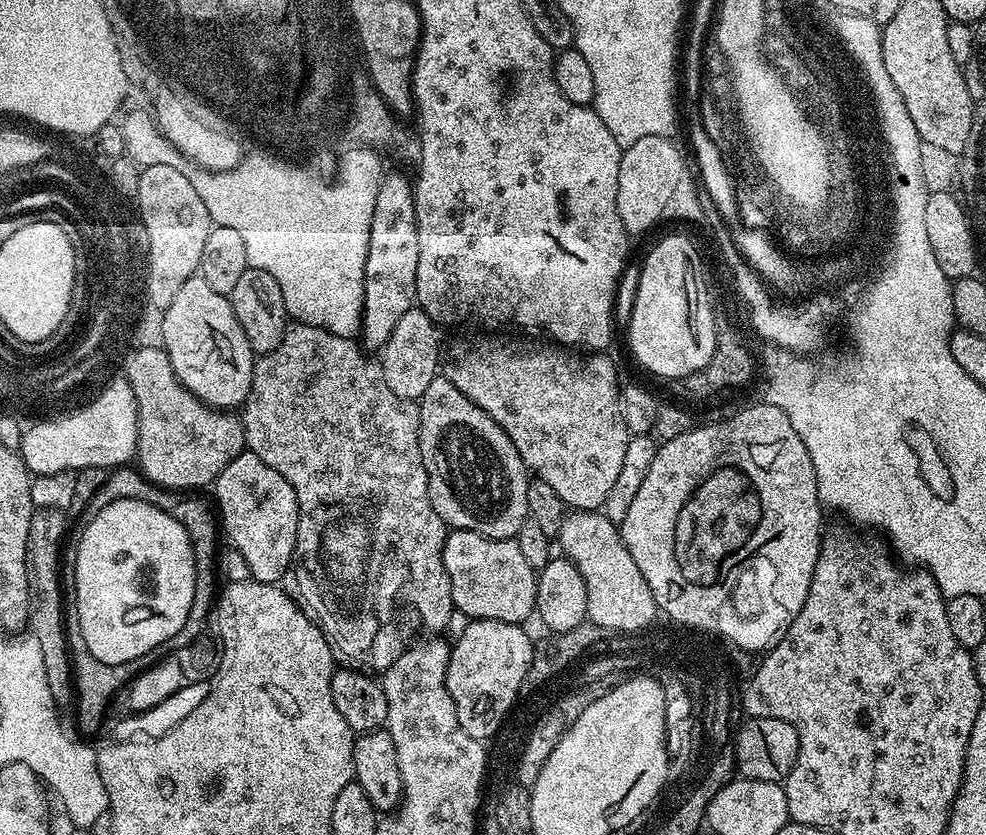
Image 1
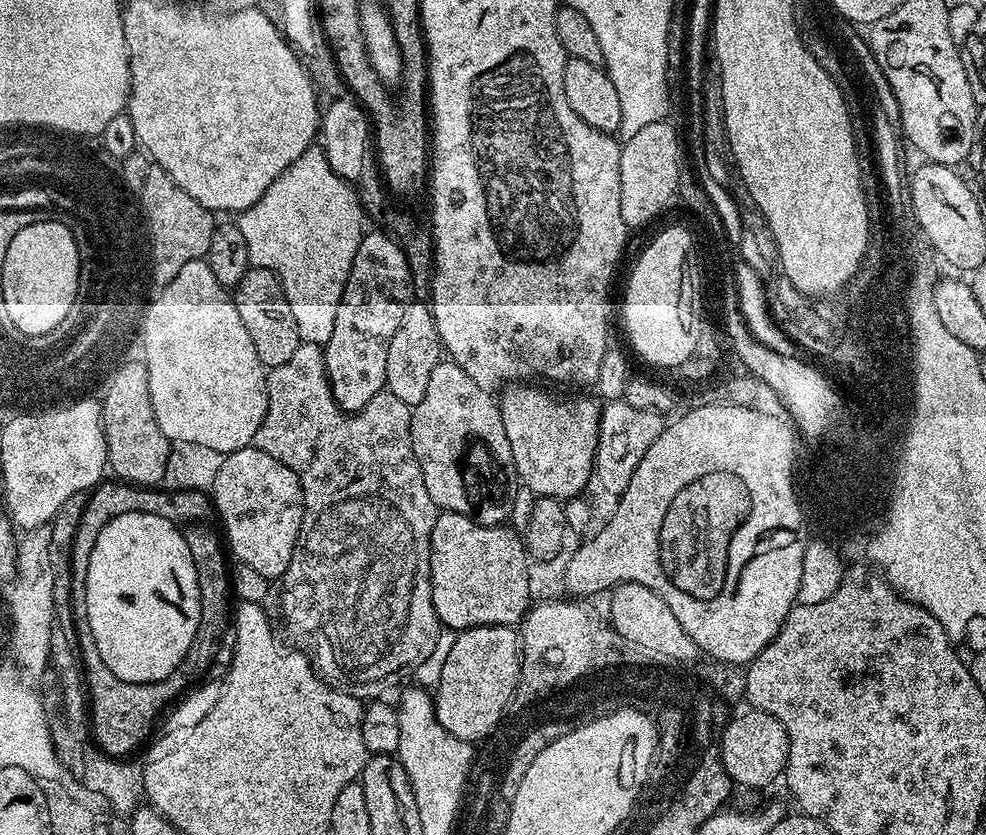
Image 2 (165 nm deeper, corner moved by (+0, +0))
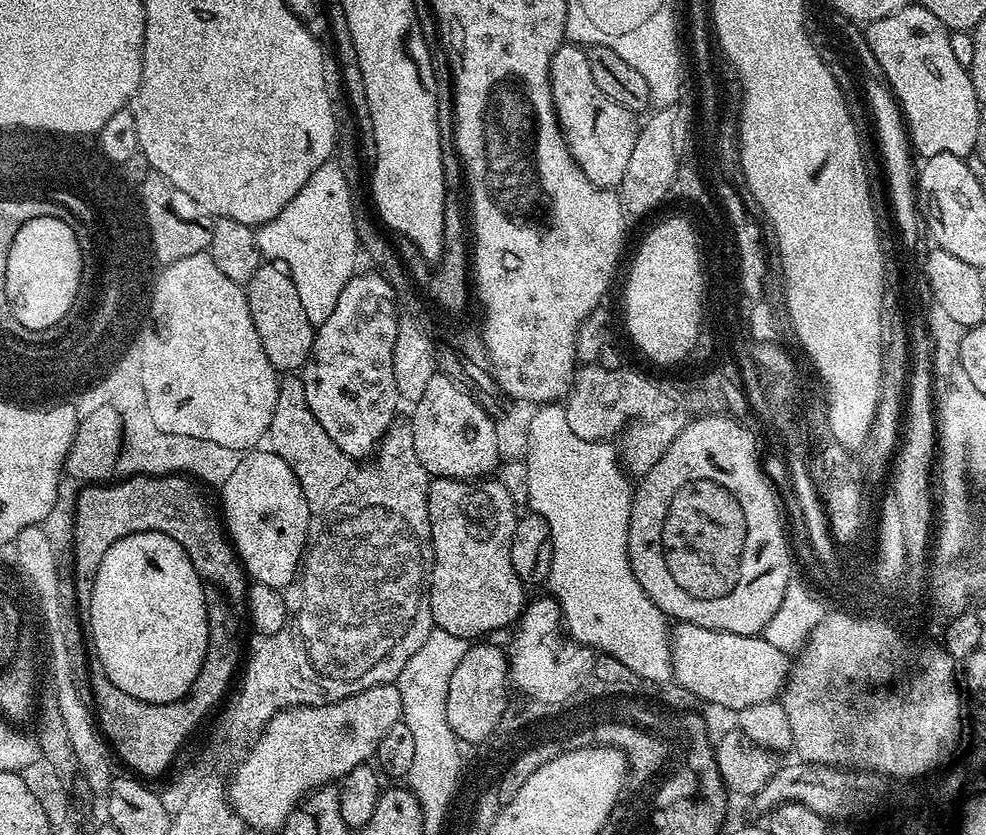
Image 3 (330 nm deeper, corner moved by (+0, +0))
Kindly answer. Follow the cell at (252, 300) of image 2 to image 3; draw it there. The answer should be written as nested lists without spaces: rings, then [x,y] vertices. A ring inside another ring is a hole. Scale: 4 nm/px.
[[[262,262],[258,270],[254,270],[254,278],[246,286],[248,309],[250,318],[254,322],[254,330],[258,330],[258,342],[262,342],[262,350],[266,350],[266,358],[270,358],[270,366],[276,368],[277,373],[292,374],[295,370],[303,369],[312,349],[314,325],[310,318],[306,318],[306,310],[302,310],[302,302],[298,299],[298,286],[294,286],[294,278],[288,269],[279,262]]]

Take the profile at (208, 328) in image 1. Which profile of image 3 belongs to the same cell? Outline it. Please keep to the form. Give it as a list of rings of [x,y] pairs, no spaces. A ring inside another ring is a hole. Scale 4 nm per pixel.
[[[204,256],[180,263],[180,282],[184,282],[184,288],[158,287],[154,320],[144,332],[144,385],[151,405],[148,417],[154,426],[168,434],[204,439],[239,454],[247,453],[268,435],[274,406],[278,402],[278,373],[274,366],[270,366],[262,342],[258,342],[258,330],[254,330],[248,298],[241,285],[230,282],[230,278],[214,266],[212,259],[204,259]]]

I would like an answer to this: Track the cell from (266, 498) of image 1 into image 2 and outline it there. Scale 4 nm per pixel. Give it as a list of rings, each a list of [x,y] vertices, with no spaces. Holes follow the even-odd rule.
[[[249,446],[225,455],[210,489],[210,499],[215,515],[220,515],[220,520],[224,523],[224,532],[228,535],[226,544],[228,548],[232,547],[235,559],[253,570],[258,570],[258,574],[262,574],[270,582],[283,577],[284,571],[290,566],[290,558],[294,554],[304,517],[304,491],[298,482],[298,474],[294,474],[290,466],[282,466],[278,458],[270,458],[270,454]]]

